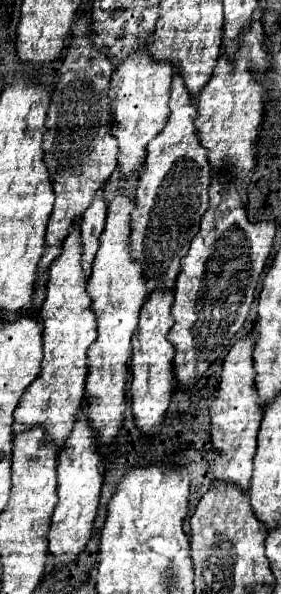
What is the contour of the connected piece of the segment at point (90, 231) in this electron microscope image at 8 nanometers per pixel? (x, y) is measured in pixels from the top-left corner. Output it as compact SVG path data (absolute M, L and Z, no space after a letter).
M103 188L97 190L97 196L93 196L93 204L85 210L83 222L81 222L81 236L83 236L83 270L85 276L91 276L91 262L97 252L97 238L103 232L105 226L105 212L107 212L107 202L103 196Z

